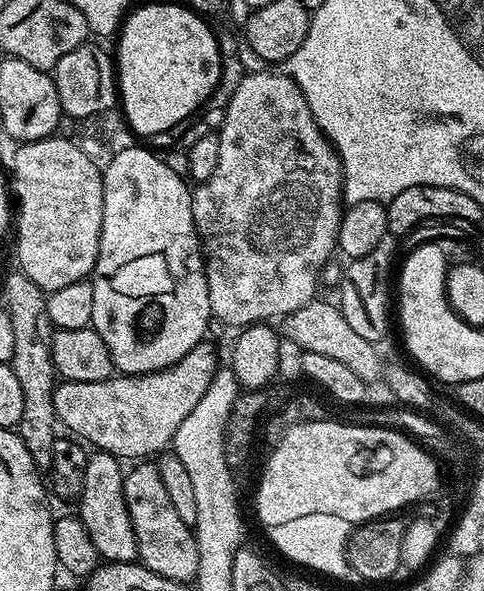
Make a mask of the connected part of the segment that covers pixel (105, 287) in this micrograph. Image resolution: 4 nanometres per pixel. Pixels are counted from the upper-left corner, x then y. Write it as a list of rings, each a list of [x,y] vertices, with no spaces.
[[[132,146],[127,149],[119,149],[112,153],[109,165],[104,165],[103,179],[103,226],[101,227],[101,237],[99,238],[99,254],[97,255],[97,265],[91,273],[91,283],[95,302],[91,305],[91,327],[107,342],[107,350],[111,354],[111,362],[118,373],[126,376],[142,376],[158,372],[164,368],[170,368],[183,354],[187,354],[196,344],[202,343],[206,339],[205,331],[209,328],[209,320],[213,316],[211,302],[209,301],[209,291],[207,290],[207,278],[205,277],[205,257],[201,254],[201,240],[197,237],[197,227],[191,214],[191,202],[193,194],[186,177],[181,176],[165,160],[160,160],[156,151],[148,147],[138,148]]]

